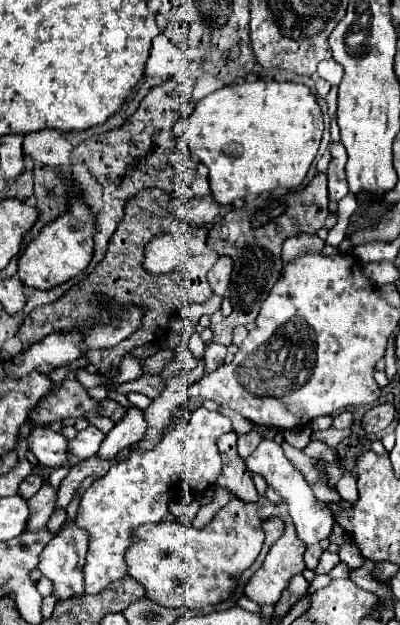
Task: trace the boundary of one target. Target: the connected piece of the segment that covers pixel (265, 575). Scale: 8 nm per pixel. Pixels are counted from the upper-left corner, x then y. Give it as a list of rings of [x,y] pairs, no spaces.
[[[281,502],[281,504],[275,504],[277,510],[279,510],[279,516],[281,520],[285,522],[285,534],[271,546],[263,566],[253,574],[253,578],[249,580],[249,584],[245,586],[245,596],[257,604],[277,604],[279,598],[283,596],[285,588],[289,586],[291,578],[297,576],[297,574],[303,574],[305,572],[305,560],[303,560],[303,554],[305,554],[305,544],[301,544],[301,540],[297,538],[295,534],[295,528],[293,528],[293,520],[289,518],[287,514],[287,502]]]

